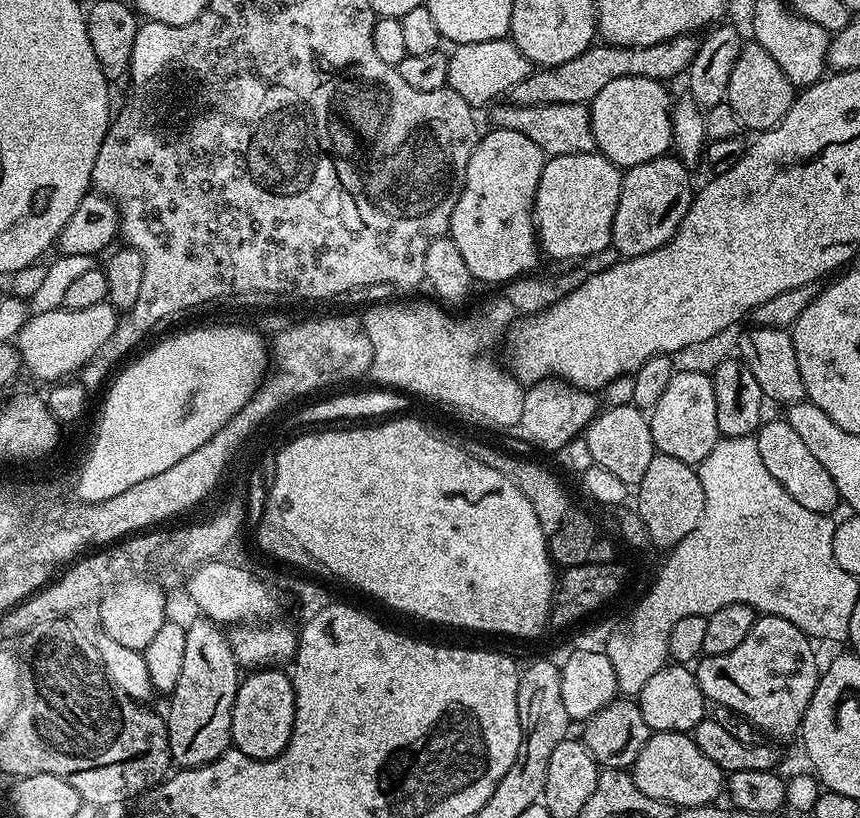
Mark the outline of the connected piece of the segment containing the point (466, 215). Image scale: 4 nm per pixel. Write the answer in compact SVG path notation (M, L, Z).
M493 127L479 137L476 149L470 154L470 162L466 166L464 189L460 192L458 202L454 206L452 227L450 235L452 241L462 253L462 259L470 270L473 281L485 280L488 284L507 285L508 281L515 280L533 271L532 268L539 260L542 253L536 238L536 222L534 209L536 207L536 191L538 180L542 178L545 155L526 134L518 134L518 130L506 130Z

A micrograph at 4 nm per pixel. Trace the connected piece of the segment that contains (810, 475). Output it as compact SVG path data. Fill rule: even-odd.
M787 419L772 420L761 423L755 433L758 454L762 454L762 463L766 465L766 470L778 478L780 485L794 498L801 506L806 506L806 510L823 512L825 514L835 513L836 507L841 507L842 501L838 494L838 486L834 486L834 478L830 478L830 473L818 458L814 458L812 451L806 447L806 442L798 438L798 433L794 431L794 426L788 424Z

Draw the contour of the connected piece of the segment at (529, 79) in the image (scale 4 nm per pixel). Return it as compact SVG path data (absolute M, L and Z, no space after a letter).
M693 35L675 36L665 43L652 47L618 47L609 44L594 44L577 58L560 63L556 67L538 68L514 86L508 93L515 104L585 104L591 103L599 91L609 82L622 77L646 77L668 82L690 67L698 50L699 41Z

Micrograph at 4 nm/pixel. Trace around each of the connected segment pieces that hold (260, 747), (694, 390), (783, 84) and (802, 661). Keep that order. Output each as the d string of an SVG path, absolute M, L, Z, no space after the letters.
M275 668L252 670L241 679L236 689L234 710L232 711L232 744L242 756L255 760L272 760L283 752L292 737L292 727L296 721L296 691L292 689L292 677L287 671Z
M677 371L662 398L658 398L650 410L650 423L659 455L699 466L722 438L718 430L718 406L711 375Z
M748 42L743 45L738 54L733 73L730 74L729 90L726 103L734 106L734 111L738 113L738 118L742 118L745 129L759 134L768 132L790 110L790 106L796 100L797 89L782 74L782 66L762 50L762 46L755 42Z
M761 615L750 634L746 634L742 646L734 646L730 654L704 656L695 665L696 681L711 703L713 700L745 716L754 727L764 732L795 737L821 674L821 669L816 668L812 643L794 622L786 622L781 616Z

